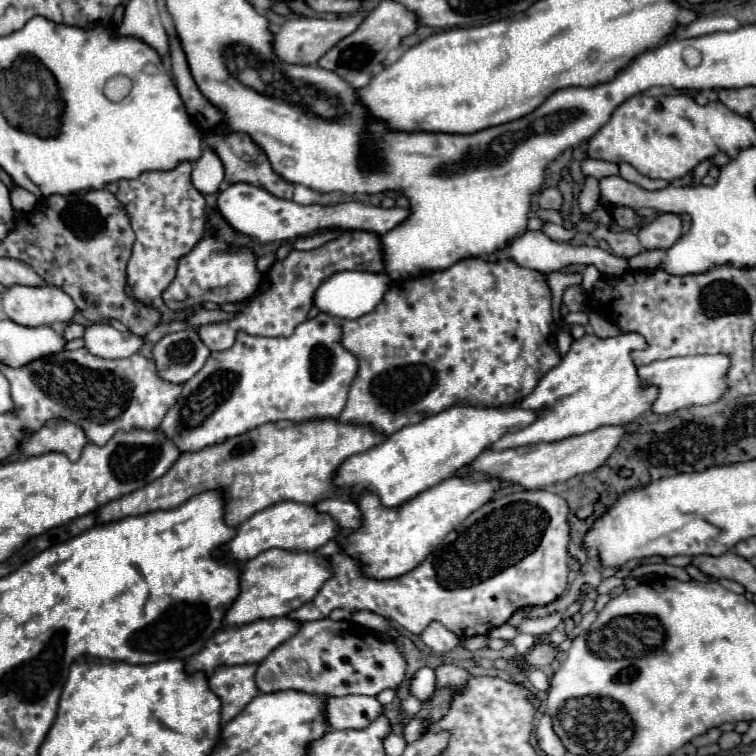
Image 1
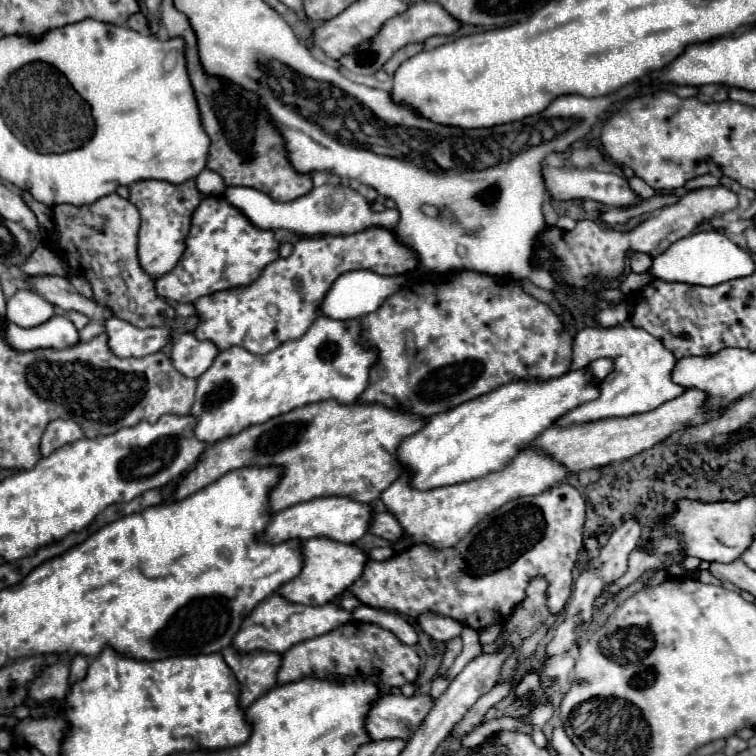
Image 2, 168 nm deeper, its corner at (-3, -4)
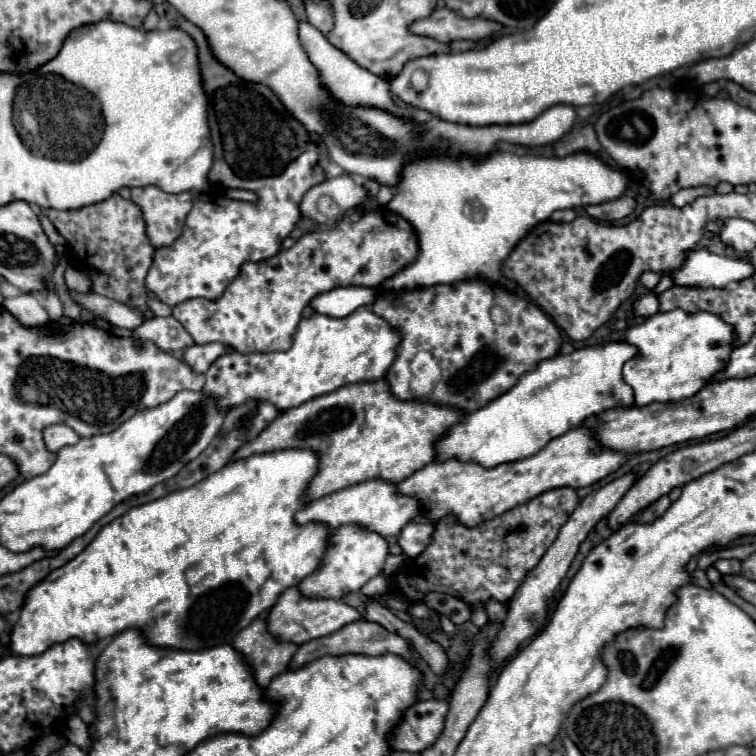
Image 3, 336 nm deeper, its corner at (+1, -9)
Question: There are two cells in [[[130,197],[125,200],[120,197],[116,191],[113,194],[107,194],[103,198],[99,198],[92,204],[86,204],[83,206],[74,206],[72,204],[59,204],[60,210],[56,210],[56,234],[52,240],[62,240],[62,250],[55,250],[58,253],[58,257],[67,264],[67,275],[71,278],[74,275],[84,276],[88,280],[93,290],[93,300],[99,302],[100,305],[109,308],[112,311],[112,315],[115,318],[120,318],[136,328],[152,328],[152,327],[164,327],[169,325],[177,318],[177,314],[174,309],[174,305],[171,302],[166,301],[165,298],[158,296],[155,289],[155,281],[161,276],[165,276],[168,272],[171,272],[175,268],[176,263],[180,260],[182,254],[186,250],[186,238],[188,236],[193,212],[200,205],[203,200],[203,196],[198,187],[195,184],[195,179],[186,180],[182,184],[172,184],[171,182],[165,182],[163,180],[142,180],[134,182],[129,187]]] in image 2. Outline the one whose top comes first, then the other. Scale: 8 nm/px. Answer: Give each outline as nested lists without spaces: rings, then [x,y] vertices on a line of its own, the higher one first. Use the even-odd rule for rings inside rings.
[[[195,179],[182,184],[172,184],[163,180],[142,180],[129,187],[128,201],[138,208],[140,229],[138,231],[138,260],[144,272],[155,280],[165,276],[175,268],[186,250],[193,212],[200,205],[203,196],[195,184]]]
[[[114,191],[92,204],[59,205],[56,234],[52,240],[62,240],[62,250],[55,252],[67,264],[69,278],[84,276],[92,286],[93,300],[109,308],[115,318],[136,328],[164,327],[176,320],[174,305],[158,296],[155,280],[140,266],[137,245],[141,219],[134,204]]]

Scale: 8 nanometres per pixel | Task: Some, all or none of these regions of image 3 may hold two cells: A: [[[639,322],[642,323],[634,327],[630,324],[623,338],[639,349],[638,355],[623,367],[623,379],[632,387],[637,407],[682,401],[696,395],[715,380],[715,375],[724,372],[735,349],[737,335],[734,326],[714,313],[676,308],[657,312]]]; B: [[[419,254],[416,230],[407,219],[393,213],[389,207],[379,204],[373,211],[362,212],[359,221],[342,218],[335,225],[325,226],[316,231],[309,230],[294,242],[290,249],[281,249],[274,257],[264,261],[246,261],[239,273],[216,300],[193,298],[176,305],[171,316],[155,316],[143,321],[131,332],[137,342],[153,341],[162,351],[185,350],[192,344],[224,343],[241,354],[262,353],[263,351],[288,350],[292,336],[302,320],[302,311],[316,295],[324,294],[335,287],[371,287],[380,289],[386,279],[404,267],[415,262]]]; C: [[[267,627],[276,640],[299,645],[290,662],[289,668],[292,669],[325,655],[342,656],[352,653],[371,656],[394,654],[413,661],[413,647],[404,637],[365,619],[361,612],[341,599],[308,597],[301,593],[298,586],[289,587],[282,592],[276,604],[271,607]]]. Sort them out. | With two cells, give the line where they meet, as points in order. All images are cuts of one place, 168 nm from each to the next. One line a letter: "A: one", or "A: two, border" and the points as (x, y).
A: one
B: two, border (171, 316), (182, 325), (193, 343)
C: two, border (362, 615), (329, 634), (312, 638), (299, 646)

